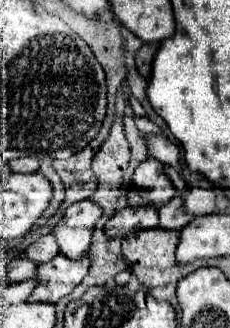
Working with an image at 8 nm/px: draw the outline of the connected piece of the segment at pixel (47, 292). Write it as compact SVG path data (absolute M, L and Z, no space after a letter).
M58 253L52 259L52 263L38 267L38 273L36 273L38 285L34 287L28 301L58 303L62 297L70 295L74 291L74 287L86 277L88 267L90 267L88 255L84 255L80 259L68 259Z

